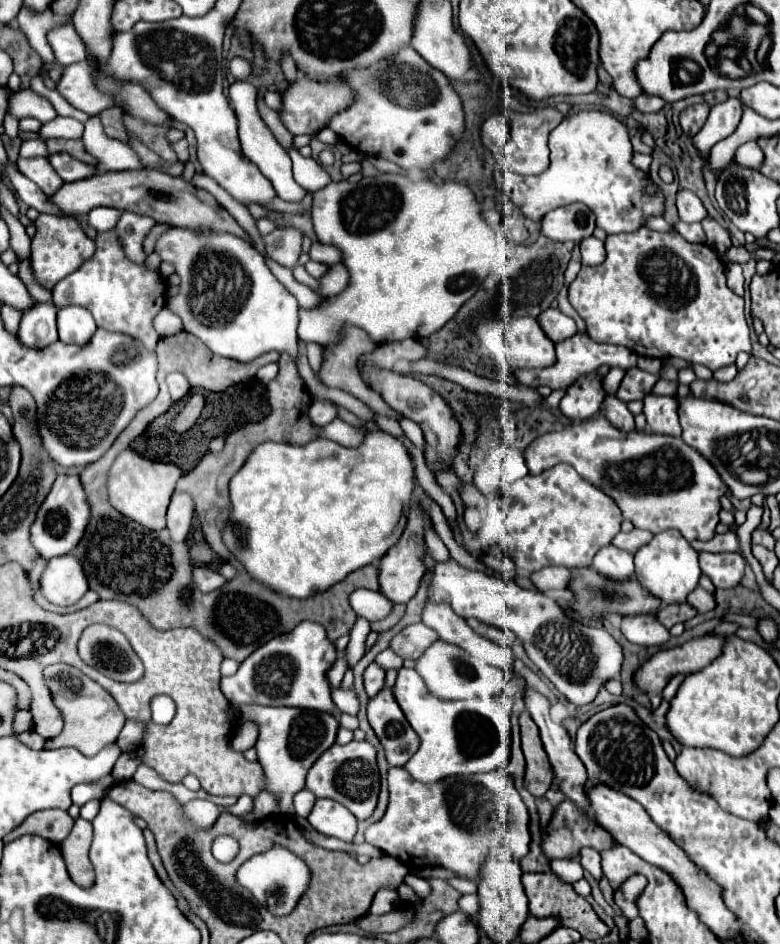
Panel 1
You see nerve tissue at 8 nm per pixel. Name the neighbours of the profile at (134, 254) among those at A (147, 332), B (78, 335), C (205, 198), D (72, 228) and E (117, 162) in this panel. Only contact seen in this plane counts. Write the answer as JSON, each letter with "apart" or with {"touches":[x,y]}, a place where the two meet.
{"A":{"touches":[123,251]},"B":"apart","C":{"touches":[141,214]},"D":"apart","E":"apart"}

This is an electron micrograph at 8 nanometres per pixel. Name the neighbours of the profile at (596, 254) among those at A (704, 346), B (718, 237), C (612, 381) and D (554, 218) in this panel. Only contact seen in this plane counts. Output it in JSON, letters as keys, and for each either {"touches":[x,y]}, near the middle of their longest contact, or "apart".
{"A":{"touches":[603,259]},"B":"apart","C":"apart","D":{"touches":[584,238]}}

